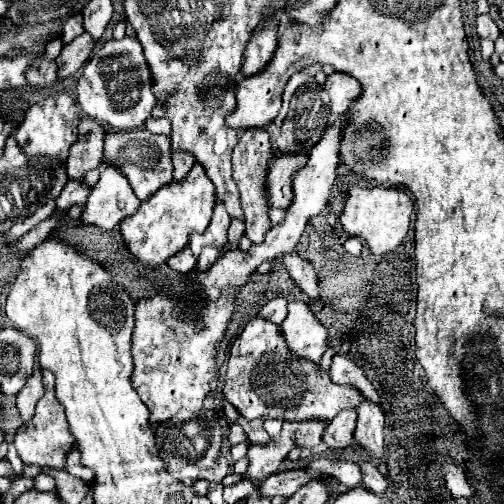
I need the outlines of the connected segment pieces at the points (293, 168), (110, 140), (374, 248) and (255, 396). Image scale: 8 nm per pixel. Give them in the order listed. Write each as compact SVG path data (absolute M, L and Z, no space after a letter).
M308 153L274 154L274 160L270 164L268 172L268 198L270 204L282 210L288 210L288 204L292 204L292 178L294 174L306 164Z
M130 130L130 132L110 132L104 140L104 162L118 166L124 176L130 180L134 194L140 200L148 200L158 188L172 182L172 160L170 160L170 138L158 136L148 130Z
M356 184L348 186L346 202L344 202L344 208L340 214L340 222L350 236L364 238L364 242L368 244L372 254L378 254L378 256L388 254L394 248L398 248L402 244L404 236L408 234L414 204L408 198L408 194L398 188L382 188L382 186L372 188L372 190L364 188L362 198L360 198L360 188L362 186L356 186Z
M254 318L248 322L238 340L232 344L224 396L246 420L320 420L326 424L332 422L340 410L356 410L360 400L366 400L362 392L350 384L334 384L330 380L330 372L320 372L318 364L292 356L284 344L280 326L266 318Z

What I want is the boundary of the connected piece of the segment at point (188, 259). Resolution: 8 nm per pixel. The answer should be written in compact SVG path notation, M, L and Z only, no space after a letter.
M186 246L184 250L180 250L176 256L168 260L168 266L176 272L190 272L196 268L196 258L192 256L192 250Z

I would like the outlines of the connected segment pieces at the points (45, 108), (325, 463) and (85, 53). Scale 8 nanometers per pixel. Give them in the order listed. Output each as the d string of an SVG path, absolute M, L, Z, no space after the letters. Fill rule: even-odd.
M60 92L52 98L46 98L40 104L34 104L28 108L24 122L14 132L16 142L28 156L44 156L52 162L64 164L68 158L68 148L76 142L76 128L78 128L80 116L82 114L80 114L76 100L68 92Z
M316 458L316 460L310 460L306 464L306 472L326 472L326 474L334 476L340 482L340 490L356 488L362 482L360 468L346 458L336 458L336 460Z
M86 32L82 36L74 38L70 44L66 44L62 48L60 56L56 58L60 78L68 78L68 76L76 74L82 68L82 64L88 60L92 50L94 50L94 40Z

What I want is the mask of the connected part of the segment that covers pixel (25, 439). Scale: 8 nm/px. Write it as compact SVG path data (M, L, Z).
M44 374L44 388L46 388L46 392L36 404L34 418L16 432L14 446L18 450L18 456L24 460L24 464L38 464L38 466L50 466L56 470L64 470L66 468L66 454L76 446L76 442L68 430L64 406L56 400L54 378L50 374Z

